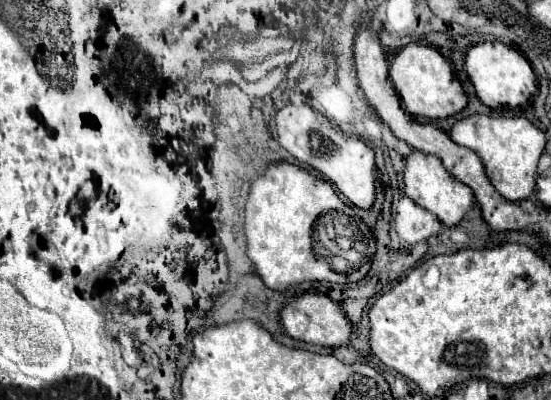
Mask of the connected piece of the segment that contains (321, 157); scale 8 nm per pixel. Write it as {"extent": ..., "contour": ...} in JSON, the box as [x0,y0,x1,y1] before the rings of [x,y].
{"extent":[275,105,375,209],"contour":[[[285,105],[275,113],[279,143],[301,163],[319,171],[325,181],[331,181],[349,203],[369,209],[375,199],[375,153],[361,139],[355,139],[335,127],[327,117],[313,111],[309,105]]]}

